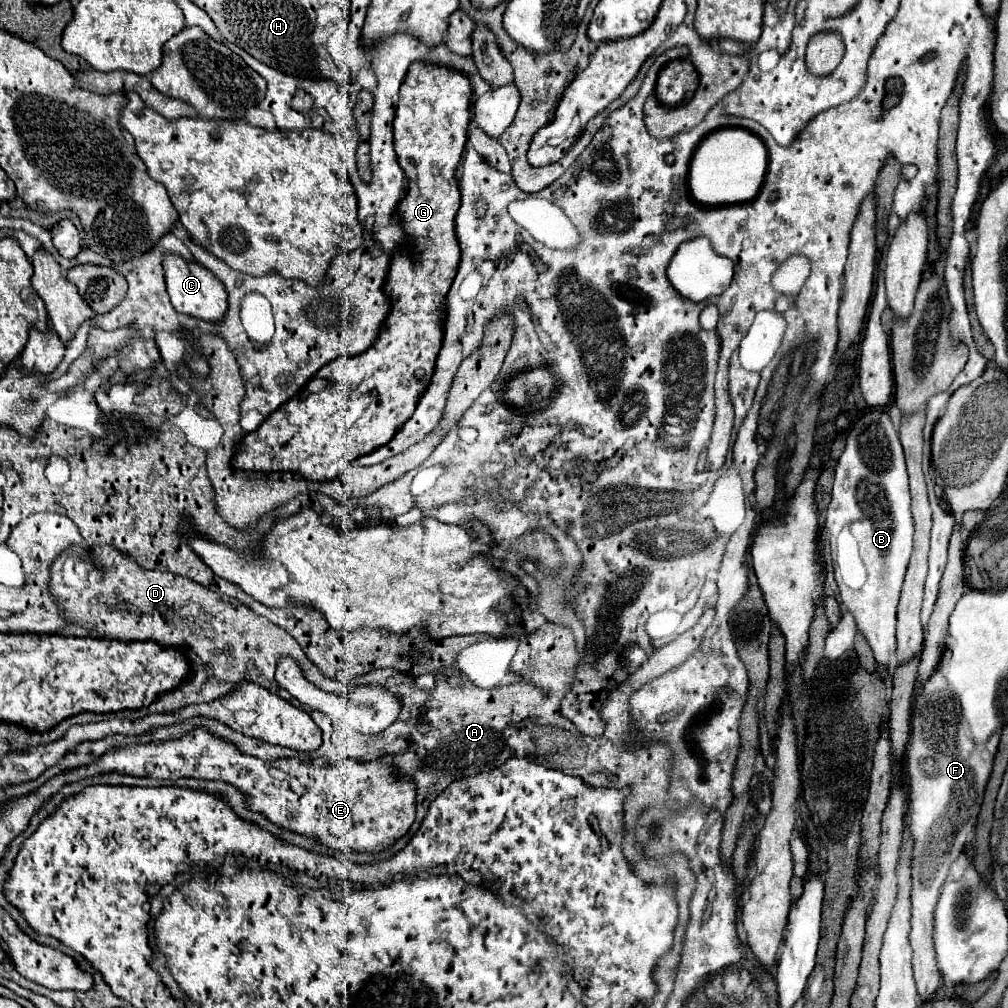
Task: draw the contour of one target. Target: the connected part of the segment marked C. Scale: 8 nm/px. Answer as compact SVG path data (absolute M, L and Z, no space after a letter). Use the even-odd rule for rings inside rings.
M165 255L165 279L167 279L167 293L177 313L185 313L209 323L221 323L229 309L227 291L223 283L203 265L185 261L179 255Z

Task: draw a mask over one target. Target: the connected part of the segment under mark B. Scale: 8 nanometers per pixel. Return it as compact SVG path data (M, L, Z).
M869 409L859 415L847 435L847 445L835 467L835 481L831 503L827 507L825 529L829 531L829 545L835 569L835 581L845 607L853 613L857 629L867 637L875 661L885 665L893 675L897 667L896 623L897 603L901 597L903 577L913 551L913 519L911 519L911 497L907 485L905 457L895 425L885 409Z

